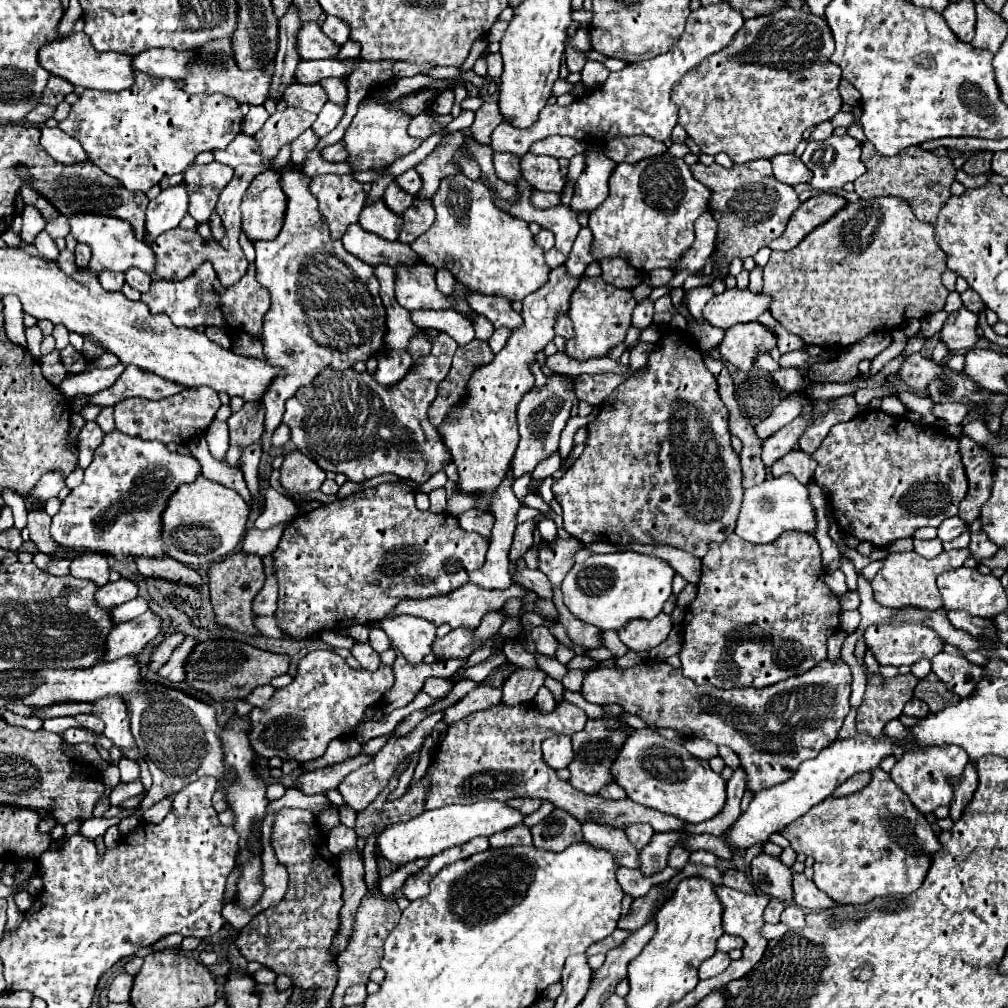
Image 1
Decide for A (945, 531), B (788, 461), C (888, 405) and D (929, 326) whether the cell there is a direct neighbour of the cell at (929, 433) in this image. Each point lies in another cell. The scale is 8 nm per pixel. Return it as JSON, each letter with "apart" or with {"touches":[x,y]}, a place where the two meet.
{"A":{"touches":[947,518]},"B":{"touches":[815,467]},"C":{"touches":[892,414]},"D":"apart"}

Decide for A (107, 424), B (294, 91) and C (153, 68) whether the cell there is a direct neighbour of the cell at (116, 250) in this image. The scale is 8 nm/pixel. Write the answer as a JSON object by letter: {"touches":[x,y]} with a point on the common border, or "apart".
{"A":"apart","B":"apart","C":"apart"}

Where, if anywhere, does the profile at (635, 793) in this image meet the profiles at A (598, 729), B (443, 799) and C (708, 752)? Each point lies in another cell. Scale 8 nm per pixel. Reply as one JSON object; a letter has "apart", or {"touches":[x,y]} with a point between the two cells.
{"A":{"touches":[617,755]},"B":{"touches":[656,809]},"C":{"touches":[692,754]}}

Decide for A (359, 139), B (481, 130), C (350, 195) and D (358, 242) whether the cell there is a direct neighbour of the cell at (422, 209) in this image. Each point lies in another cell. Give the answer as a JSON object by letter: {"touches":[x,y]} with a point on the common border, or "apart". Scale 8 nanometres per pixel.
{"A":"apart","B":"apart","C":"apart","D":{"touches":[403,242]}}

